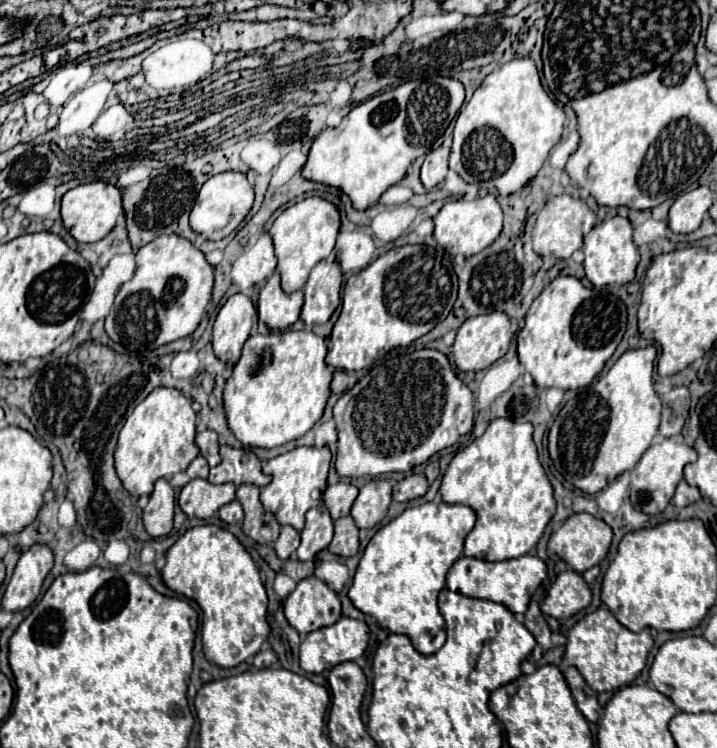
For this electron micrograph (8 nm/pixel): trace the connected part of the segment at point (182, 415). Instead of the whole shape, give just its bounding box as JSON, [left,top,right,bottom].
[115,388,199,496]

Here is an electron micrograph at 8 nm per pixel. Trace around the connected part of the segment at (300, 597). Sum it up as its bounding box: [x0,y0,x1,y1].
[283,576,341,634]

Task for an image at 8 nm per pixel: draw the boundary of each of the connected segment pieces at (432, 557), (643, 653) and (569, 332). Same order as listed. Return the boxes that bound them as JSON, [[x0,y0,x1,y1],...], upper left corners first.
[[349,502,475,654],[565,608,653,692],[517,276,627,390]]

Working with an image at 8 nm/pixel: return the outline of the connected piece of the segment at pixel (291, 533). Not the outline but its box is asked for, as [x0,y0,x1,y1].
[275,526,299,560]

